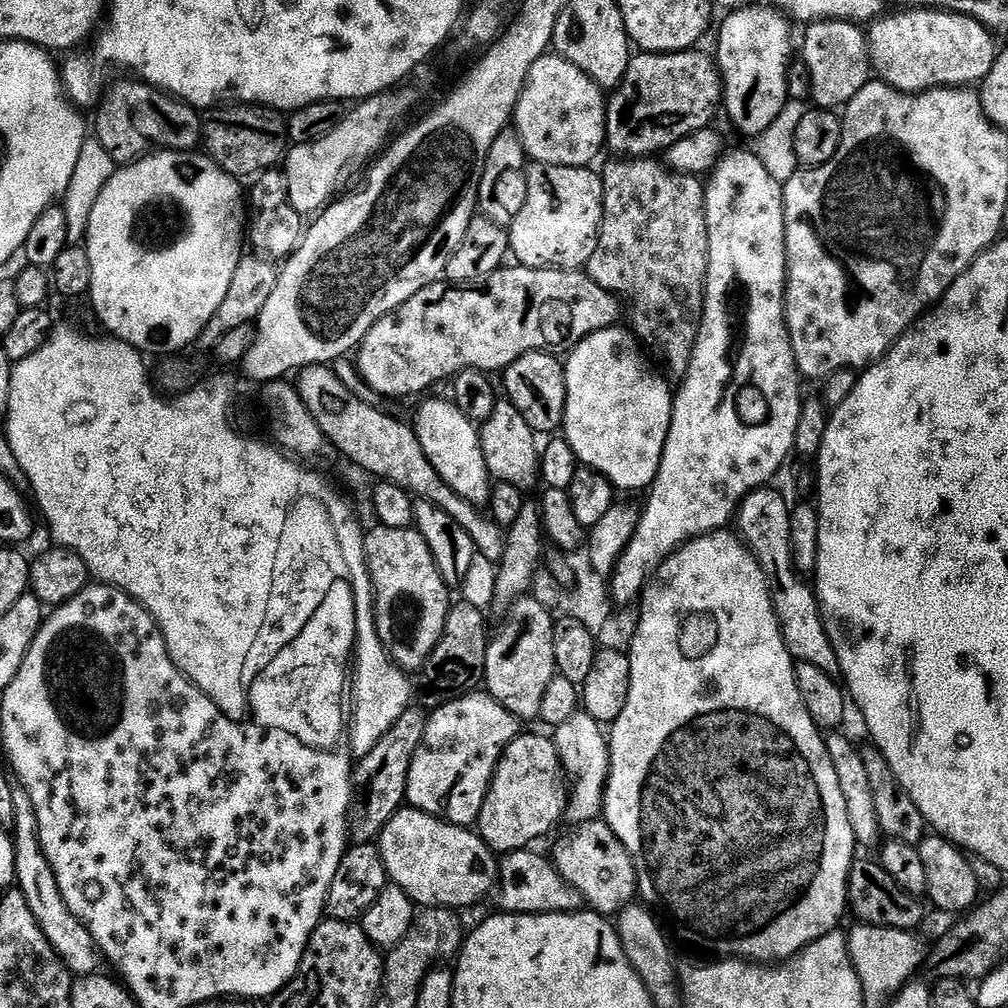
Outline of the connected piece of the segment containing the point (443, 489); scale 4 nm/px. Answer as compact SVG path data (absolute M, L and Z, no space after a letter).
M310 364L299 369L294 383L300 391L302 402L314 414L327 441L334 444L348 460L356 463L357 469L365 473L380 476L381 481L396 484L405 492L421 501L428 501L439 506L470 536L477 553L492 562L499 562L505 555L506 532L499 528L488 516L483 516L477 505L466 502L430 466L430 458L422 450L416 437L415 427L411 423L403 424L384 412L379 412L372 404L359 400L326 364Z

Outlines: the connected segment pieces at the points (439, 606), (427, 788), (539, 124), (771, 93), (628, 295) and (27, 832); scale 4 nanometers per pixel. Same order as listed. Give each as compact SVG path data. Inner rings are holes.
M375 527L369 530L368 537L364 540L364 548L368 551L366 571L372 577L372 584L380 584L384 581L384 588L380 588L380 600L384 600L384 608L388 608L388 604L392 604L392 600L396 600L400 592L408 592L408 596L416 596L416 600L420 600L420 608L424 608L424 620L420 620L420 624L424 624L424 628L420 628L420 644L408 644L408 648L404 648L404 644L392 644L392 649L388 652L396 652L396 656L404 660L404 668L407 664L416 664L423 669L425 660L432 652L428 649L428 644L432 644L432 632L436 632L436 628L444 628L448 617L449 585L435 564L430 546L415 527Z
M473 690L466 696L459 696L431 709L428 716L426 734L422 738L422 746L414 754L414 762L410 766L410 774L406 782L406 800L409 805L422 810L450 824L472 826L480 819L480 811L488 788L492 785L492 776L496 773L496 764L504 748L522 731L521 721L506 706L489 696L487 691Z
M546 54L530 66L530 74L524 83L522 94L516 103L514 128L518 133L525 153L537 164L561 164L583 168L591 165L592 159L606 144L606 96L578 66L557 54Z
M758 6L737 8L729 11L728 16L720 24L720 37L716 40L716 52L714 51L714 59L720 66L720 78L724 82L724 99L722 101L723 111L728 111L728 116L732 119L733 124L746 135L752 136L752 138L759 138L765 130L771 125L772 122L782 113L782 108L785 103L790 99L790 93L788 93L788 59L792 56L792 28L789 17L784 12L777 10L771 6L764 6L764 8L758 8Z
M612 158L602 168L604 213L598 246L586 265L586 275L593 285L619 294L625 301L632 300L631 331L650 356L652 351L651 359L669 377L682 378L688 373L690 358L694 354L700 323L704 317L704 289L708 266L706 184L699 175L683 175L670 168L667 163L659 164L656 160L659 159Z
M16 790L14 800L14 824L12 827L13 844L15 846L16 882L27 900L27 904L34 911L42 930L48 940L54 946L60 959L68 965L69 969L76 974L92 974L102 964L102 953L97 948L94 938L86 930L86 926L66 906L62 898L53 868L46 859L41 849L37 815L34 814L33 802L30 796L22 790Z

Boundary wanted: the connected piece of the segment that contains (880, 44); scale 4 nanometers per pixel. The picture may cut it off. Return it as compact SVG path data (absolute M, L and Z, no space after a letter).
M930 8L885 14L867 29L871 67L883 83L900 92L919 94L934 88L979 85L998 55L993 33L969 16Z

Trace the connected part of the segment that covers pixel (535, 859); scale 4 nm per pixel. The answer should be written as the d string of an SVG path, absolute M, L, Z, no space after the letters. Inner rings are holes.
M528 848L503 853L498 864L496 904L501 913L578 912L585 907L584 896L560 877L547 855L539 856Z

